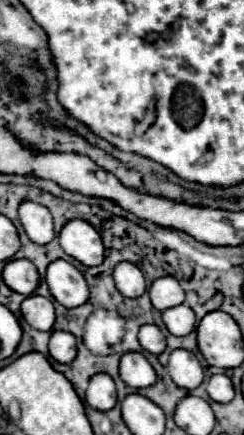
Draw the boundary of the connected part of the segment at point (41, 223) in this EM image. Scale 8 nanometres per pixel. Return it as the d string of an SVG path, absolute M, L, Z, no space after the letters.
M23 202L19 206L19 220L35 244L49 244L55 238L51 212L37 202Z

